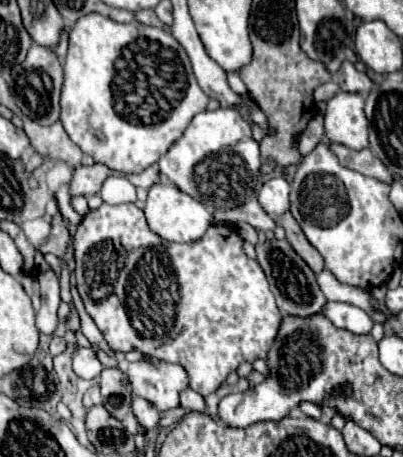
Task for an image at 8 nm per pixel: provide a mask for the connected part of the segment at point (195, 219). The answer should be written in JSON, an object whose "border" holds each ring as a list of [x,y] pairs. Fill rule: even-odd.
{"border":[[[153,184],[149,188],[145,218],[147,218],[149,228],[157,236],[161,236],[163,240],[171,240],[171,242],[195,242],[213,224],[213,214],[201,202],[197,202],[189,194],[185,194],[173,186],[167,186],[167,184]]]}

